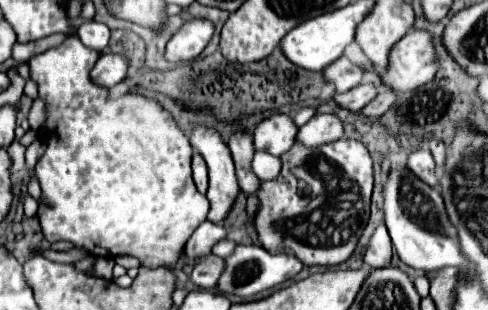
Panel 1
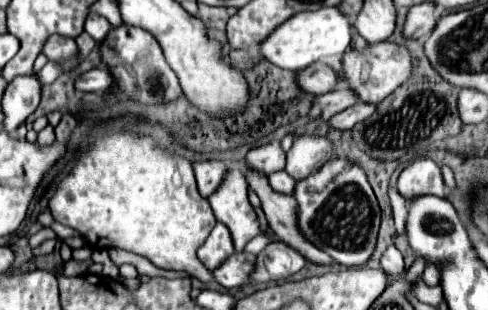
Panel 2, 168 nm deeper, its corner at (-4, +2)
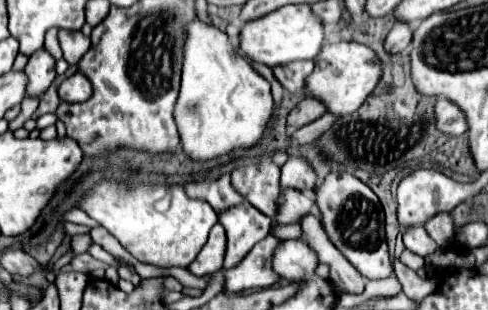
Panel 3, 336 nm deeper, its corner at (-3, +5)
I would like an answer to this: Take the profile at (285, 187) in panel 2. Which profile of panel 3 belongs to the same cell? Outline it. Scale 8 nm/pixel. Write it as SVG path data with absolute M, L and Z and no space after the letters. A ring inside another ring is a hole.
M281 187L281 197L283 197L283 203L279 205L279 211L273 219L277 223L297 223L299 215L305 215L313 207L313 201L307 199L305 193L299 189Z

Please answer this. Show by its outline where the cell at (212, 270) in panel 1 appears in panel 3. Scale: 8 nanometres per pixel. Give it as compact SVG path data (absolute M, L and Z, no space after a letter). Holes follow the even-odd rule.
M267 235L247 253L239 265L225 269L225 291L243 293L249 289L267 289L279 281L279 277L271 271L271 255L277 243L279 239Z

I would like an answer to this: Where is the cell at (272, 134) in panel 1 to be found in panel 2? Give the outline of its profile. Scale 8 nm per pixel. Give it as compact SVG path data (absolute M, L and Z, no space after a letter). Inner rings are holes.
M270 142L266 146L254 148L244 158L244 164L248 168L252 168L256 172L262 172L264 176L272 174L276 170L284 170L284 162L286 162L286 154L280 148L280 142Z

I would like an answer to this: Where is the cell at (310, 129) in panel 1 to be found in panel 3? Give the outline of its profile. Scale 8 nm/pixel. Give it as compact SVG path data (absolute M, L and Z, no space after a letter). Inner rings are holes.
M291 155L281 167L281 185L295 187L301 191L313 191L317 183L317 173L305 157Z

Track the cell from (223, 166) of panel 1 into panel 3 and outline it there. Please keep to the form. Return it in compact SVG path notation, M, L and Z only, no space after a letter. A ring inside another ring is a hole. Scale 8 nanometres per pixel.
M247 201L237 207L219 211L219 223L227 231L225 269L239 263L239 259L243 259L243 255L247 255L255 243L265 239L271 229L271 217L263 215Z

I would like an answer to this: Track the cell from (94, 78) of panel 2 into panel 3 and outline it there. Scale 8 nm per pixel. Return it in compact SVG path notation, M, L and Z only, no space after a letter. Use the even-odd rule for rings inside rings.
M77 71L75 75L67 77L61 87L59 87L59 97L61 101L69 101L69 103L81 103L81 101L87 101L93 93L93 87L91 87L91 81L81 73Z

